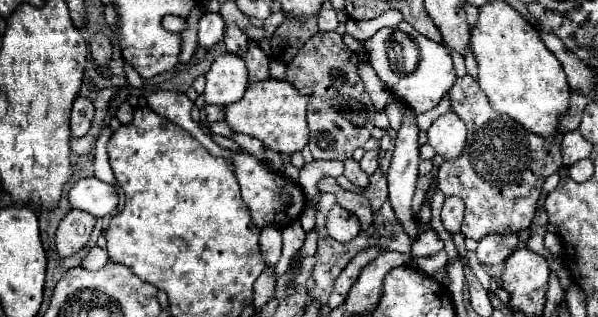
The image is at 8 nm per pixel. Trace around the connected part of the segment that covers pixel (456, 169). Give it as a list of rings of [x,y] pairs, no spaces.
[[[471,75],[457,79],[449,97],[451,111],[467,125],[467,143],[459,159],[443,161],[439,167],[439,189],[445,195],[457,195],[463,199],[463,235],[481,241],[487,235],[525,231],[537,211],[543,181],[563,165],[559,151],[561,139],[535,137],[508,115],[493,111],[485,93],[477,85],[477,79]]]

